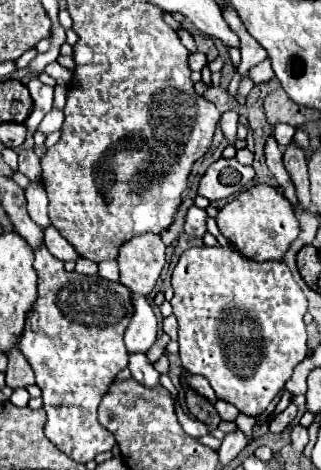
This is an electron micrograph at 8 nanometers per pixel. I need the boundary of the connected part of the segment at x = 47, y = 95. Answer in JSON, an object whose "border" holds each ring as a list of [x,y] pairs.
{"border":[[[31,78],[27,88],[29,88],[31,98],[33,98],[33,110],[31,110],[29,118],[25,120],[25,126],[33,134],[37,130],[37,126],[39,126],[39,122],[43,120],[43,116],[53,108],[53,88],[45,86],[37,78]]]}

